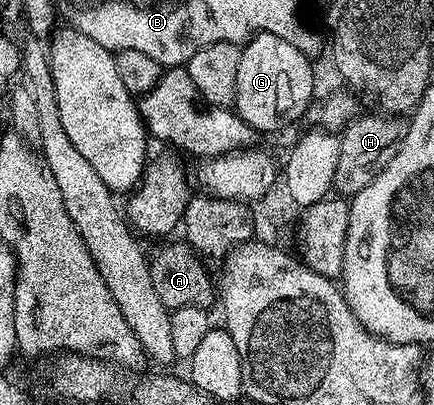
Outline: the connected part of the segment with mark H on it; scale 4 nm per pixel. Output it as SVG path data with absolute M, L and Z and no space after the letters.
M381 112L374 113L362 113L340 131L339 164L335 164L333 181L333 190L338 195L352 196L367 188L367 184L371 184L371 180L375 180L380 170L395 156L402 140L405 139L407 126L400 117L386 116Z

